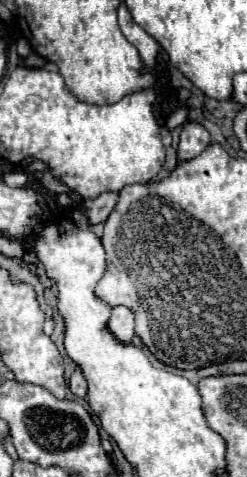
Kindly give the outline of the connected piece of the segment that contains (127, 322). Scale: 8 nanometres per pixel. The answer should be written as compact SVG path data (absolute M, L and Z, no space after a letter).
M122 305L114 307L108 321L108 329L118 341L130 343L134 337L134 313Z

